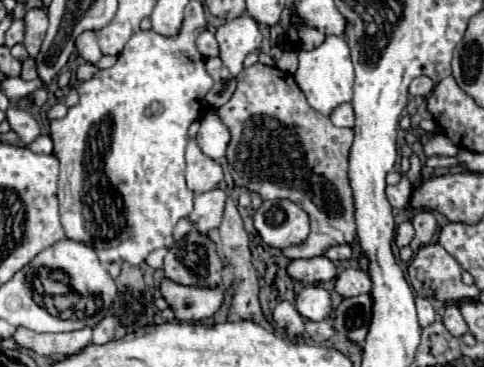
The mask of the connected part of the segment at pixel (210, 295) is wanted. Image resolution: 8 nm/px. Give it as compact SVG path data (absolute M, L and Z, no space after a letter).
M168 278L162 280L160 290L176 320L204 320L212 316L224 300L220 288L190 288Z

